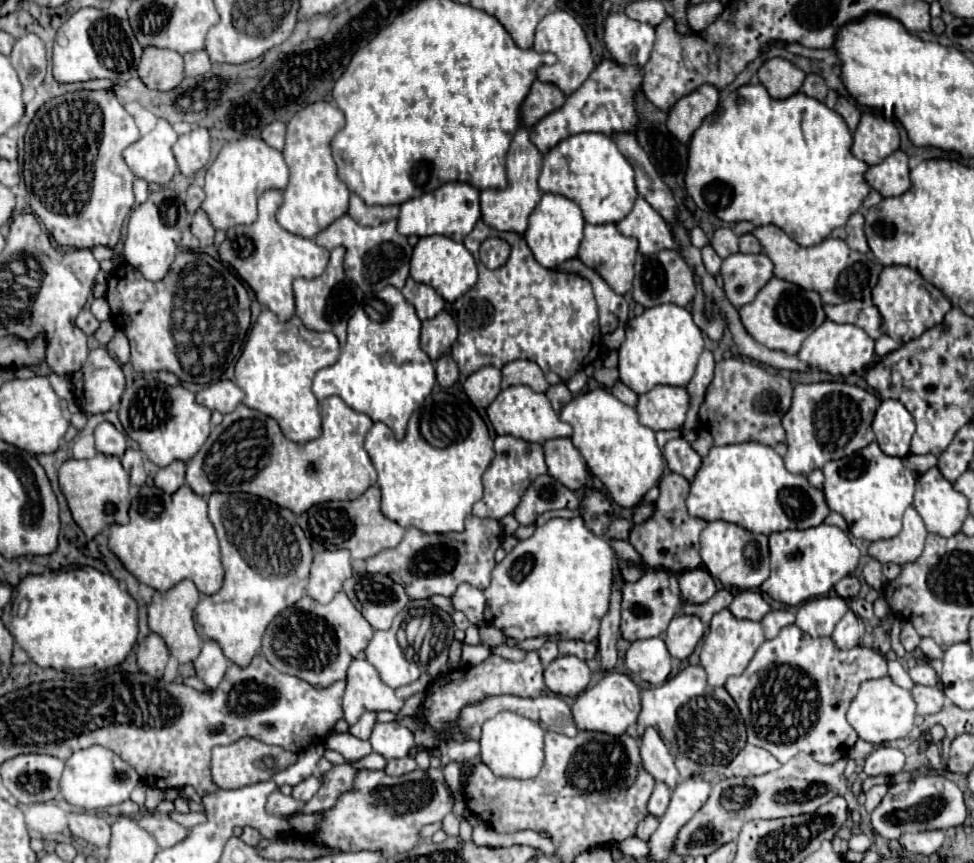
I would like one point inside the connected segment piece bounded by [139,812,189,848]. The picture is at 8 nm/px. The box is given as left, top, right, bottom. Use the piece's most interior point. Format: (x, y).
(167, 833)

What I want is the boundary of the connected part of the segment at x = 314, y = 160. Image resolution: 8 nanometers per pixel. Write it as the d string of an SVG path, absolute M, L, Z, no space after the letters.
M313 102L299 110L287 124L283 156L291 178L283 190L283 204L277 210L277 220L291 234L315 238L333 220L343 216L349 206L349 190L337 178L337 166L331 156L331 138L343 128L345 116L333 102Z

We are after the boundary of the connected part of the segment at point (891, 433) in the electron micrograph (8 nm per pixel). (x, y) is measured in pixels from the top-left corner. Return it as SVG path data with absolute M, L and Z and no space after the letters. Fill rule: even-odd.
M883 400L875 412L873 432L877 444L887 452L887 456L903 458L909 454L915 422L903 404L897 400Z

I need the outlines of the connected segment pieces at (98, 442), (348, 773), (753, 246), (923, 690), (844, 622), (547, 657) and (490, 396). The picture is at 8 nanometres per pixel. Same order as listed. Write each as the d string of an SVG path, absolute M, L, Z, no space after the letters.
M101 422L95 428L95 446L97 446L97 450L101 454L109 454L109 456L121 458L125 448L127 448L127 440L113 424Z
M349 764L343 766L333 766L329 772L321 776L321 788L319 792L303 806L303 814L313 814L313 812L323 812L333 808L337 798L351 790L351 780L357 770L353 770Z
M743 234L739 238L739 252L743 252L743 254L759 254L761 244L753 234Z
M913 686L911 694L913 694L913 700L917 704L917 714L935 714L945 704L945 696L939 688Z
M847 610L847 614L835 626L835 632L831 634L831 638L835 640L837 648L853 648L861 644L863 634L865 634L865 622L855 612Z
M545 642L543 648L539 648L539 658L541 658L541 662L543 662L545 666L547 666L549 662L553 662L557 656L559 656L557 642Z
M483 366L467 378L463 390L475 408L487 408L497 398L501 390L499 384L501 384L501 370L497 370L495 366Z

